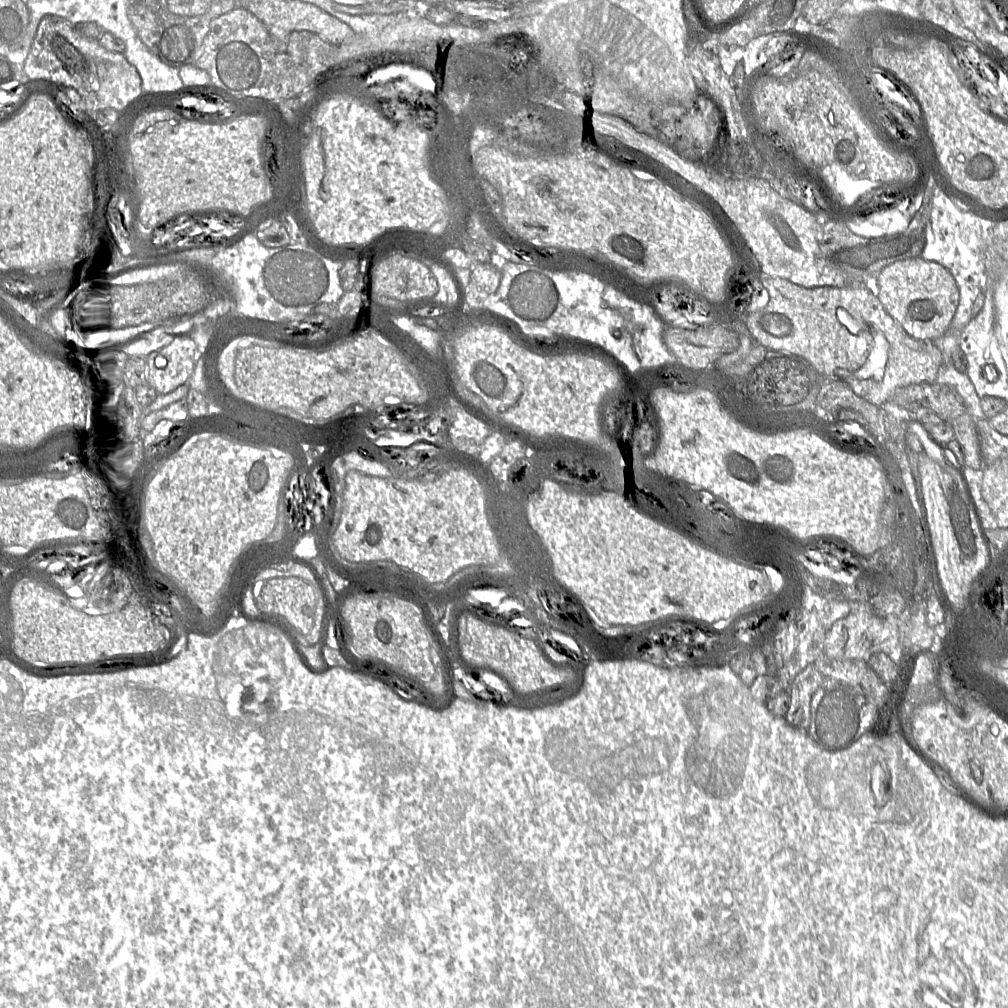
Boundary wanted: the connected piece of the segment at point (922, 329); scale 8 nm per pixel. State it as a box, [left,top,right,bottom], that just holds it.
[865,257,959,340]

